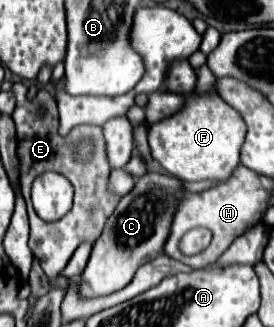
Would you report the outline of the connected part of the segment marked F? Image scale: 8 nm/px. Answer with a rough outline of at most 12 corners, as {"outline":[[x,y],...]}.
{"outline":[[192,91],[148,127],[154,161],[182,181],[228,179],[246,123]]}

